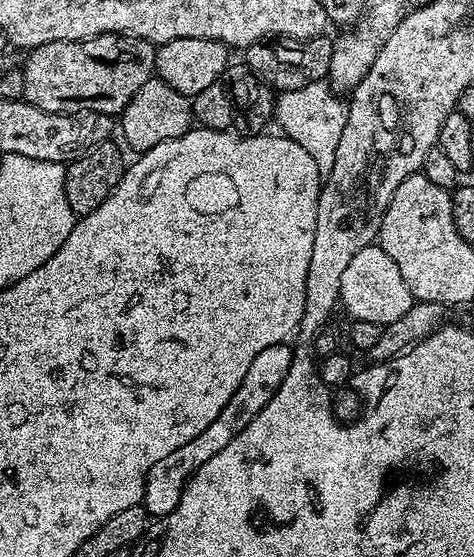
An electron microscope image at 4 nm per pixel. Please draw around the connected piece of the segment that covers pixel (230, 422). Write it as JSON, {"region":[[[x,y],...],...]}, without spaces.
{"region":[[[288,343],[262,349],[262,353],[254,357],[246,377],[242,377],[242,385],[238,385],[234,397],[226,401],[226,409],[222,409],[222,413],[218,413],[218,417],[214,417],[214,421],[210,421],[210,425],[206,425],[206,429],[202,429],[198,437],[194,437],[194,441],[186,441],[182,449],[174,449],[170,457],[162,457],[162,461],[158,461],[154,469],[150,469],[142,500],[142,506],[148,510],[149,516],[164,519],[174,513],[174,509],[178,509],[178,501],[182,501],[184,486],[192,478],[192,474],[202,465],[206,465],[210,457],[215,457],[219,451],[226,449],[226,445],[230,445],[230,441],[234,441],[234,437],[238,437],[238,433],[242,433],[242,429],[246,429],[246,425],[250,425],[250,421],[254,421],[254,417],[258,417],[258,413],[262,413],[262,409],[270,405],[270,397],[278,393],[282,381],[286,381],[290,373],[292,354],[293,348]]]}

